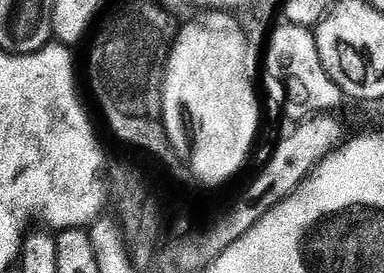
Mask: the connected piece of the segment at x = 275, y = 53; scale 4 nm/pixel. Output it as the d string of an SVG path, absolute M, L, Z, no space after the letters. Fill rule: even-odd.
M278 26L271 31L267 39L266 55L268 54L269 64L276 66L277 72L284 77L284 90L288 93L285 112L296 118L295 120L303 120L335 111L335 106L345 101L344 93L340 91L338 84L334 84L334 80L330 80L326 68L322 68L315 33L307 26Z

